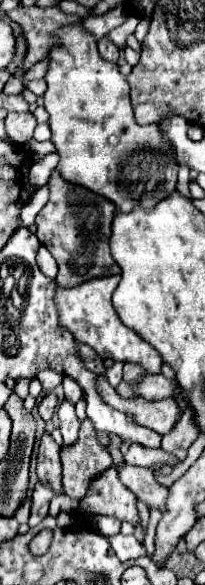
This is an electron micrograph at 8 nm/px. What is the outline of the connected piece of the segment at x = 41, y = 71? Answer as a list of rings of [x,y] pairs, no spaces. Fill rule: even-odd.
[[[45,57],[43,61],[39,61],[39,63],[35,63],[27,73],[25,73],[25,81],[29,81],[29,79],[41,79],[41,77],[45,77],[45,71],[47,71],[47,67],[49,67],[49,57]]]

